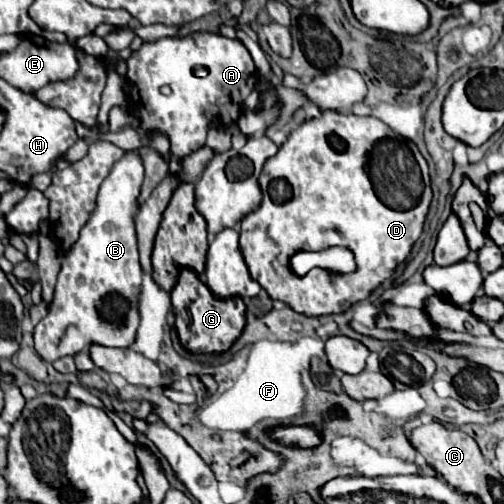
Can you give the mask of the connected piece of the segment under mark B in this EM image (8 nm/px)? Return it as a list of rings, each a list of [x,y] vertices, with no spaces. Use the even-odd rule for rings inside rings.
[[[140,147],[126,151],[124,157],[114,163],[114,167],[110,169],[110,175],[104,179],[98,191],[96,209],[92,211],[88,223],[82,227],[78,241],[64,253],[62,269],[58,273],[54,299],[48,307],[48,315],[40,319],[40,323],[34,327],[34,349],[48,363],[54,363],[56,359],[66,355],[76,355],[90,345],[124,349],[124,347],[130,347],[136,339],[136,331],[140,325],[138,297],[142,289],[142,265],[140,265],[140,253],[138,253],[138,235],[136,235],[134,215],[138,211],[138,197],[140,197],[140,187],[144,181],[144,163],[138,151]]]

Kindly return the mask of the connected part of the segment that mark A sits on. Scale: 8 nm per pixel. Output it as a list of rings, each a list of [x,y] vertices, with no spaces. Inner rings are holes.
[[[192,33],[188,37],[164,37],[158,41],[142,43],[138,51],[132,53],[128,63],[128,79],[132,83],[132,103],[140,115],[142,129],[152,129],[158,133],[166,133],[170,137],[170,173],[176,173],[180,167],[180,157],[200,149],[206,143],[206,131],[212,121],[222,121],[224,125],[230,125],[238,119],[242,113],[242,101],[250,95],[250,91],[256,87],[258,71],[254,67],[254,61],[248,53],[248,49],[238,39],[226,39],[216,33]],[[196,69],[206,69],[206,77],[198,77]],[[162,85],[170,85],[170,95],[164,95],[160,91]]]

